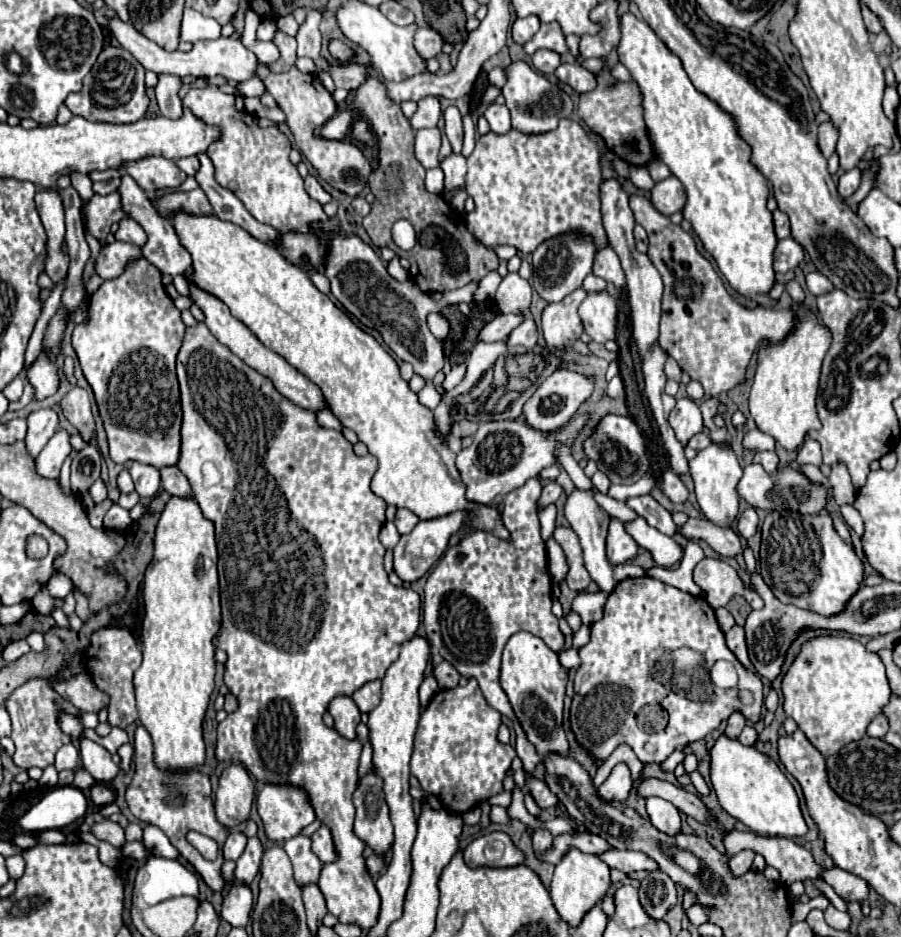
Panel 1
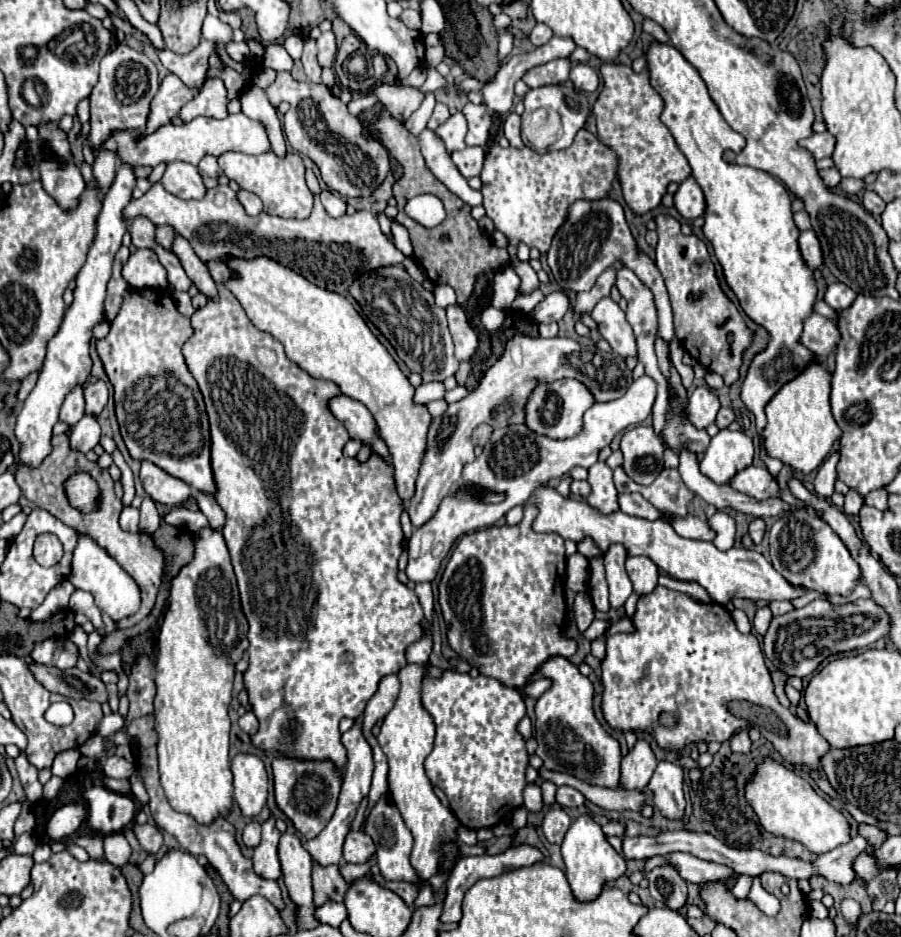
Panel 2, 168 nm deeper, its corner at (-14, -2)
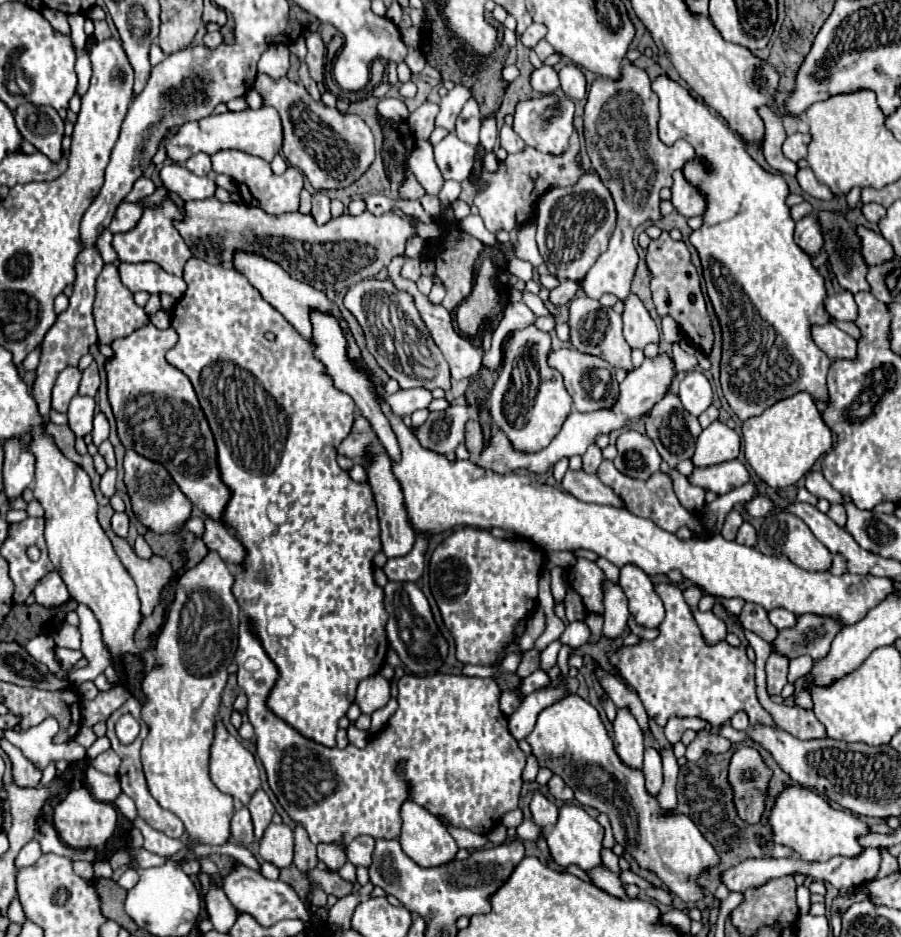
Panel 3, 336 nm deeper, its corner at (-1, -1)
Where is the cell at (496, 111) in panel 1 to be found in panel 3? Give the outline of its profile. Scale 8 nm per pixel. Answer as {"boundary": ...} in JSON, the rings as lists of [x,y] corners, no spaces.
{"boundary":[[[504,126],[500,130],[500,146],[508,152],[508,154],[516,154],[516,152],[522,152],[526,148],[524,140],[510,128],[510,126]]]}

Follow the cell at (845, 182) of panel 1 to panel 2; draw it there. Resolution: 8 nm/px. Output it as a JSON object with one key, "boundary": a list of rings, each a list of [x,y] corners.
{"boundary":[[[865,191],[861,203],[863,203],[863,207],[865,207],[871,215],[875,215],[875,217],[879,217],[879,215],[883,213],[883,209],[885,209],[885,201],[883,201],[875,191]]]}

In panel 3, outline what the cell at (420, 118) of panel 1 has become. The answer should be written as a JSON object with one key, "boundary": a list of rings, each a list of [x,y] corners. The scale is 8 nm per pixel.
{"boundary":[[[424,102],[416,112],[410,114],[408,118],[408,124],[410,124],[410,130],[416,138],[420,140],[428,140],[432,130],[434,130],[434,118],[438,114],[438,104],[434,102]]]}

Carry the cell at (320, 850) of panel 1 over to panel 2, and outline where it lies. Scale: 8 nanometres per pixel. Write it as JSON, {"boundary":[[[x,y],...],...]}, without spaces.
{"boundary":[[[351,831],[347,833],[347,841],[343,843],[343,859],[347,863],[365,863],[375,853],[375,845],[369,835],[363,831]]]}

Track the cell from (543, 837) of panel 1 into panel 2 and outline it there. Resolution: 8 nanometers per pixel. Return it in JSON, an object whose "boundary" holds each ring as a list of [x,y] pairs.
{"boundary":[[[551,807],[551,809],[545,813],[545,819],[543,819],[541,829],[543,829],[543,833],[545,833],[545,837],[547,837],[549,843],[561,845],[565,833],[567,833],[567,829],[569,829],[569,825],[571,825],[569,815],[567,815],[561,807]]]}

